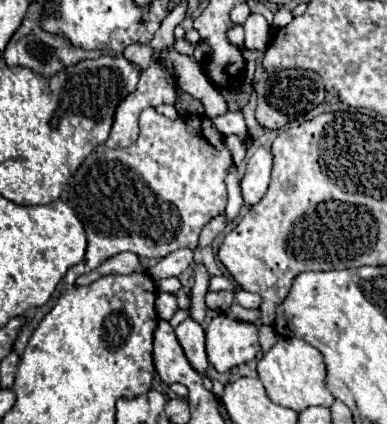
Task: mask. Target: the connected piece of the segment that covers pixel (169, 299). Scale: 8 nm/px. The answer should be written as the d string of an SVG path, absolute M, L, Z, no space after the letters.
M158 292L158 300L156 300L156 312L158 312L158 316L162 320L170 320L176 310L178 310L178 304L176 304L174 294Z

